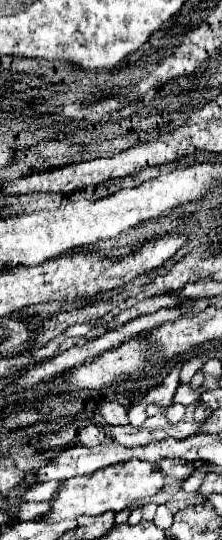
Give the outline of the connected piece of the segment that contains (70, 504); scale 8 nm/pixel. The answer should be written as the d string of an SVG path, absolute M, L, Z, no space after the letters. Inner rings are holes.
M133 458L133 460L127 460L127 462L111 464L111 466L95 470L89 476L77 476L77 478L65 480L51 500L51 510L37 520L59 522L59 520L65 520L65 518L75 520L81 514L97 516L97 514L103 514L107 510L121 512L123 508L133 506L133 502L143 500L147 496L153 496L155 492L159 492L163 488L163 484L165 484L165 476L161 472L155 472L151 462L143 462L143 460Z

